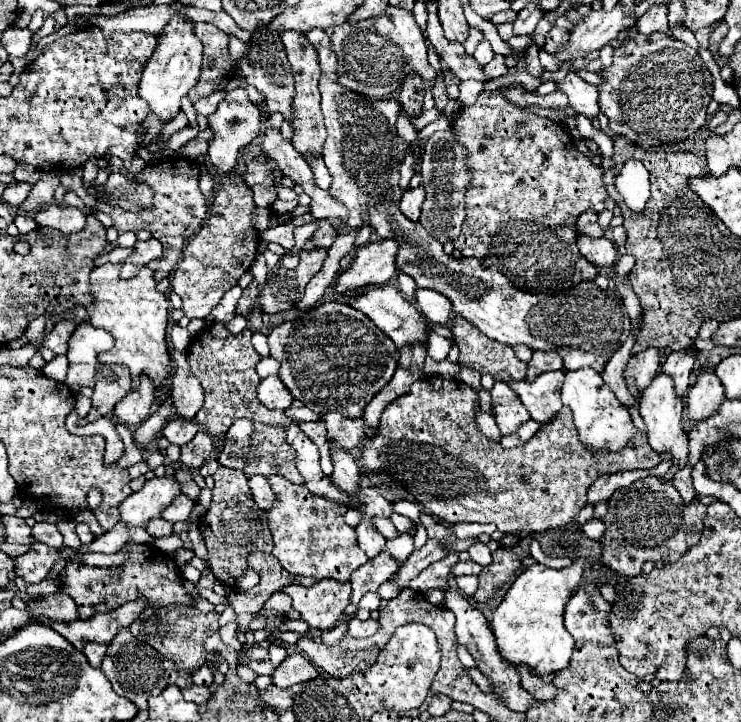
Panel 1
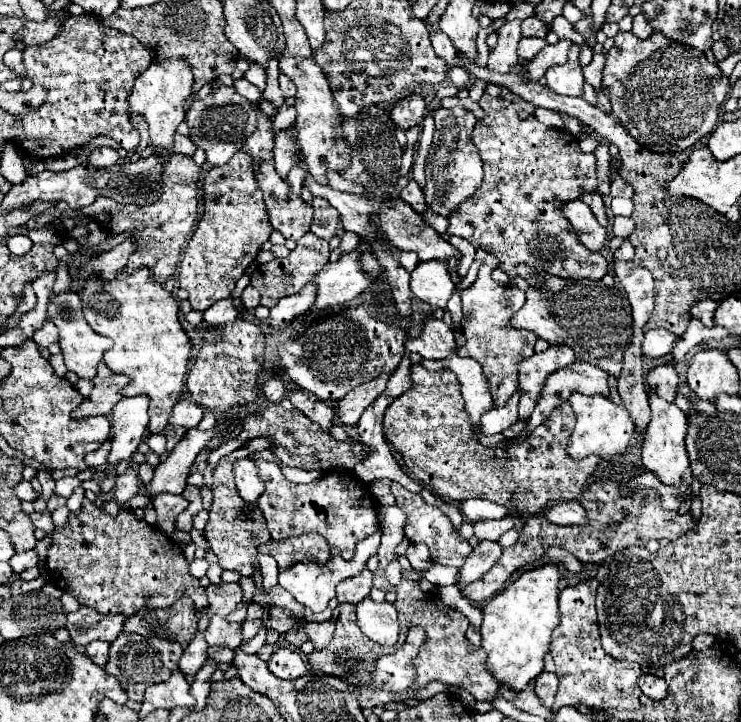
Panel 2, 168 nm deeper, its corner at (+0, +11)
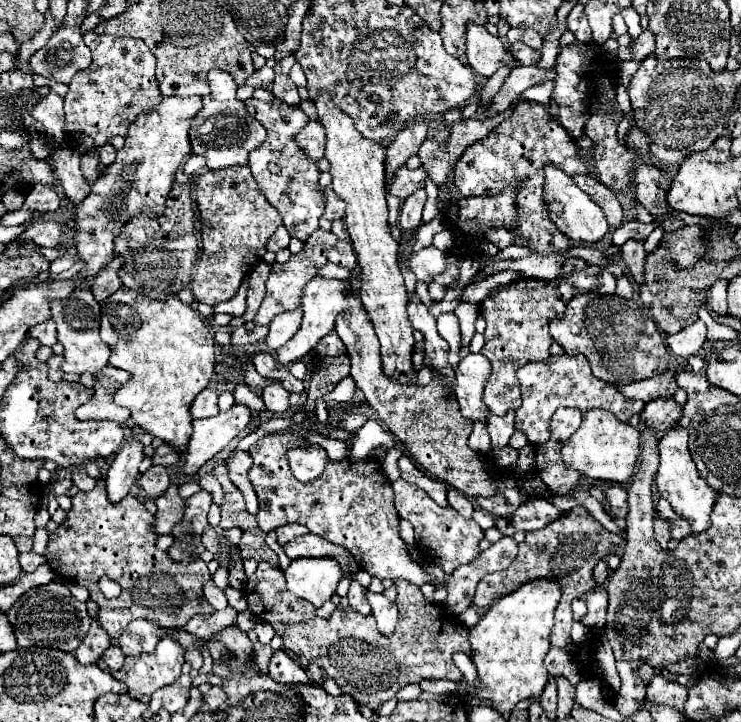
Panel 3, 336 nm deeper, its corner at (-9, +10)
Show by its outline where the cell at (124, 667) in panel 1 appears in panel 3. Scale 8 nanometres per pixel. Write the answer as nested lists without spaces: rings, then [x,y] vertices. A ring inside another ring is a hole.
[[[163,638],[155,654],[141,654],[139,658],[125,658],[121,670],[113,670],[113,678],[127,686],[133,698],[151,696],[161,686],[175,682],[183,666],[183,646],[173,638]]]

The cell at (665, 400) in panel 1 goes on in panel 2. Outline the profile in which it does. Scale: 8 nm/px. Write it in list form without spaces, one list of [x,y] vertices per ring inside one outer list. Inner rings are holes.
[[[654,389],[648,391],[648,401],[650,401],[650,409],[652,409],[652,417],[650,417],[650,423],[648,423],[648,429],[646,429],[646,435],[644,435],[644,445],[642,445],[642,465],[648,469],[648,471],[654,471],[660,481],[664,485],[678,485],[680,479],[686,481],[688,485],[688,491],[686,491],[686,497],[690,497],[692,489],[690,489],[690,477],[692,477],[692,471],[690,471],[690,463],[688,463],[688,453],[686,453],[686,445],[684,445],[684,439],[686,439],[686,425],[688,425],[688,417],[678,409],[678,405],[672,401],[664,401],[656,395]]]

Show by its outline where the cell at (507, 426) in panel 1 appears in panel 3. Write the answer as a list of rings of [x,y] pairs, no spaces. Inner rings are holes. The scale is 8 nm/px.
[[[515,410],[507,412],[507,416],[491,416],[487,422],[487,432],[491,436],[493,450],[505,448],[515,432]]]

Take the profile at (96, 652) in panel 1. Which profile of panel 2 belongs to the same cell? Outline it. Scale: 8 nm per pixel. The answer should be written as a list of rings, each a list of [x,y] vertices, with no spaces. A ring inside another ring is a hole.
[[[92,641],[86,645],[86,653],[96,665],[104,667],[108,661],[108,643],[106,641]]]

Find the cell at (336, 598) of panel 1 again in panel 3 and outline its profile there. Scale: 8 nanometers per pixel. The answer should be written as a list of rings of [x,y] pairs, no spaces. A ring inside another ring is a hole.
[[[299,558],[289,564],[283,572],[287,580],[287,588],[315,608],[323,606],[335,594],[337,582],[343,578],[343,570],[339,570],[337,562],[331,558]]]

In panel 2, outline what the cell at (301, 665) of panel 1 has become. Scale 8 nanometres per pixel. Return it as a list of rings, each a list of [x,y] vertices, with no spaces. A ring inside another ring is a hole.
[[[280,647],[278,651],[274,651],[268,661],[268,667],[280,679],[296,679],[296,677],[306,675],[304,657],[296,649],[290,649],[290,647]]]

